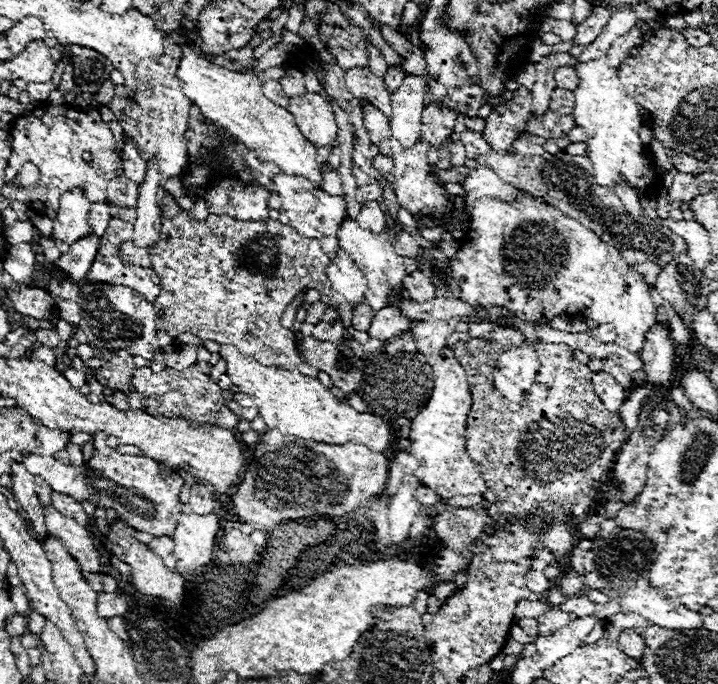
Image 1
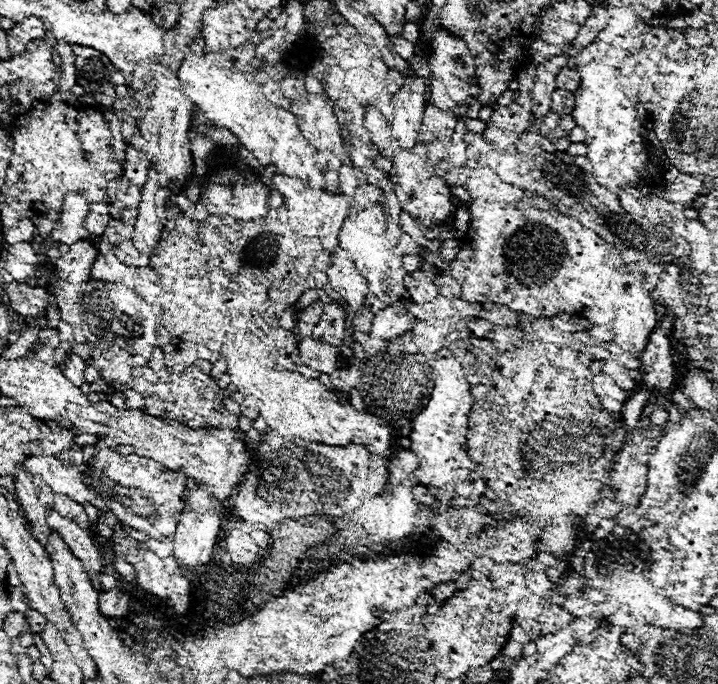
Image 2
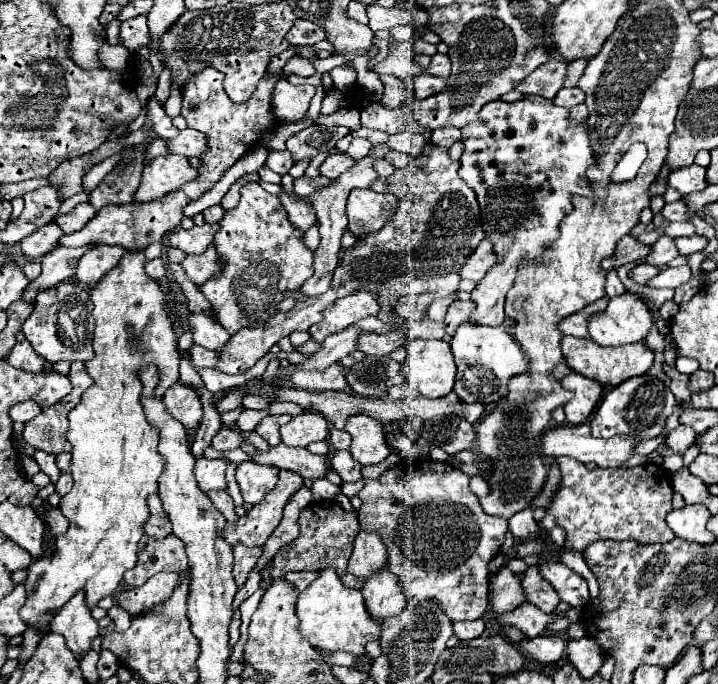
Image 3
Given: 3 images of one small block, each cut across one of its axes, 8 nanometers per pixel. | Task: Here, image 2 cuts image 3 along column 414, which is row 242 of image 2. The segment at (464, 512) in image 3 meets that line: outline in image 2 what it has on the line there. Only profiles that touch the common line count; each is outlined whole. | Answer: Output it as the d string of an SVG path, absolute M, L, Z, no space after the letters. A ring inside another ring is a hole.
M478 204L472 206L470 226L462 238L462 246L452 260L452 276L462 286L462 298L468 302L500 302L510 310L532 316L532 318L550 318L554 314L569 312L574 308L580 316L596 324L614 324L616 340L622 346L628 346L632 354L644 350L650 330L658 324L656 306L650 298L648 286L632 274L626 264L620 260L618 250L594 234L590 228L582 226L576 218L566 218L560 212L548 212L536 204L518 208L518 206L490 206Z

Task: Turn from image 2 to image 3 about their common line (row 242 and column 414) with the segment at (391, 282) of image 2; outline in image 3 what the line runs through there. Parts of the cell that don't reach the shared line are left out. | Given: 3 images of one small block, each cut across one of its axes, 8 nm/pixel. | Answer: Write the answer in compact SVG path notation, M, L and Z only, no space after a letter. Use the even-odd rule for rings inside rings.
M410 340L408 358L402 364L402 372L412 378L418 392L426 398L442 398L452 392L456 364L450 352L450 344L444 340Z

